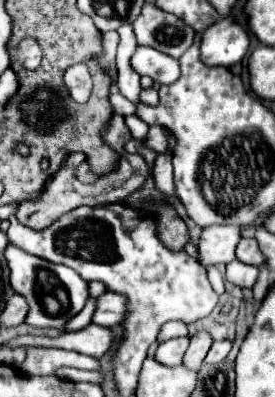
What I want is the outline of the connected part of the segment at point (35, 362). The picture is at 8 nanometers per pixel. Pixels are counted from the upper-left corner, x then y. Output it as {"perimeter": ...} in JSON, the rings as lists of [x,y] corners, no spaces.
{"perimeter":[[[26,349],[28,357],[20,371],[24,375],[54,375],[58,367],[76,367],[86,371],[98,371],[100,363],[94,357],[86,357],[64,349]]]}

